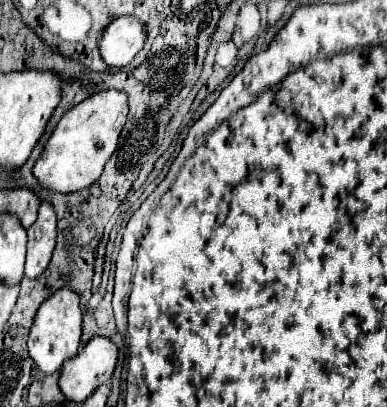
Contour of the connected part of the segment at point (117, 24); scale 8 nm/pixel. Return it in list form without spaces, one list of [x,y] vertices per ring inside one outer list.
[[[117,17],[105,27],[99,39],[99,53],[109,67],[125,67],[143,49],[143,43],[145,29],[137,19]]]

